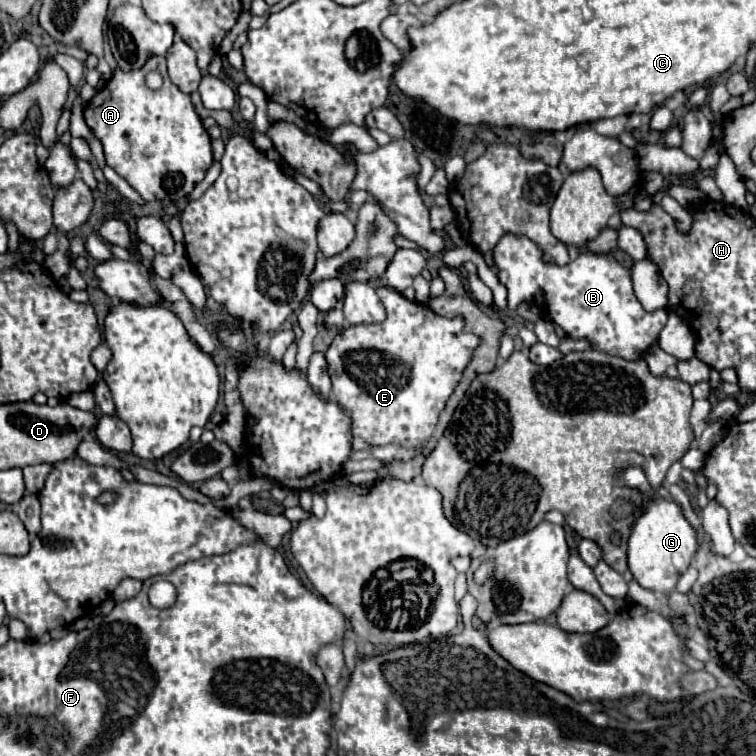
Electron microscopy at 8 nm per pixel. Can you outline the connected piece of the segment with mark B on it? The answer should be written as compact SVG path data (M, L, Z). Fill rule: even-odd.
M505 234L493 248L493 264L497 266L497 278L507 288L507 306L513 310L521 302L535 302L537 294L543 292L545 308L549 314L549 320L559 324L569 338L573 340L587 340L593 350L601 350L609 356L619 356L625 360L639 360L645 356L645 352L657 342L659 332L663 330L667 322L667 310L655 310L647 312L635 298L631 288L631 274L629 270L619 264L611 254L597 254L591 250L581 252L575 260L571 260L565 266L559 266L555 262L543 260L543 250L529 240L527 236L519 234Z

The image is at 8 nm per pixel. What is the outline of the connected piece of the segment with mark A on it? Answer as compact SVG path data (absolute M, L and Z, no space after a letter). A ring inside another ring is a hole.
M149 56L149 60L139 70L113 70L111 80L105 84L103 90L99 90L85 106L83 110L85 124L89 126L91 134L101 142L105 162L127 180L131 188L135 188L143 200L159 200L159 202L175 202L179 198L185 198L195 184L199 184L205 178L205 172L209 170L213 162L211 154L211 138L207 130L201 124L201 118L197 116L191 98L177 90L173 82L167 76L167 66L163 56ZM155 70L163 76L163 86L159 90L151 90L145 84L145 76Z

